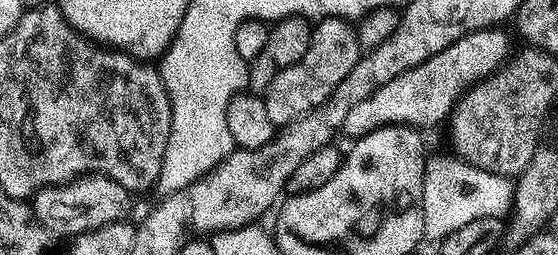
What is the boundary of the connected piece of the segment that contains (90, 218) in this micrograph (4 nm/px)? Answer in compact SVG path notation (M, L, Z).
M87 174L70 180L67 184L52 184L41 188L32 197L34 217L55 237L73 238L81 232L91 232L100 226L116 224L127 219L130 212L131 193L120 182L107 176Z

